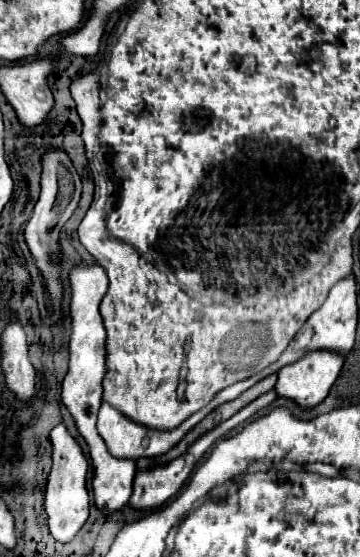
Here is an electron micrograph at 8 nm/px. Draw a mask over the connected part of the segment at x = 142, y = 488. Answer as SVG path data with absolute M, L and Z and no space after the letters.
M183 456L165 466L139 472L133 480L133 496L129 500L129 506L133 510L159 508L181 490L189 472L191 466L185 464Z

